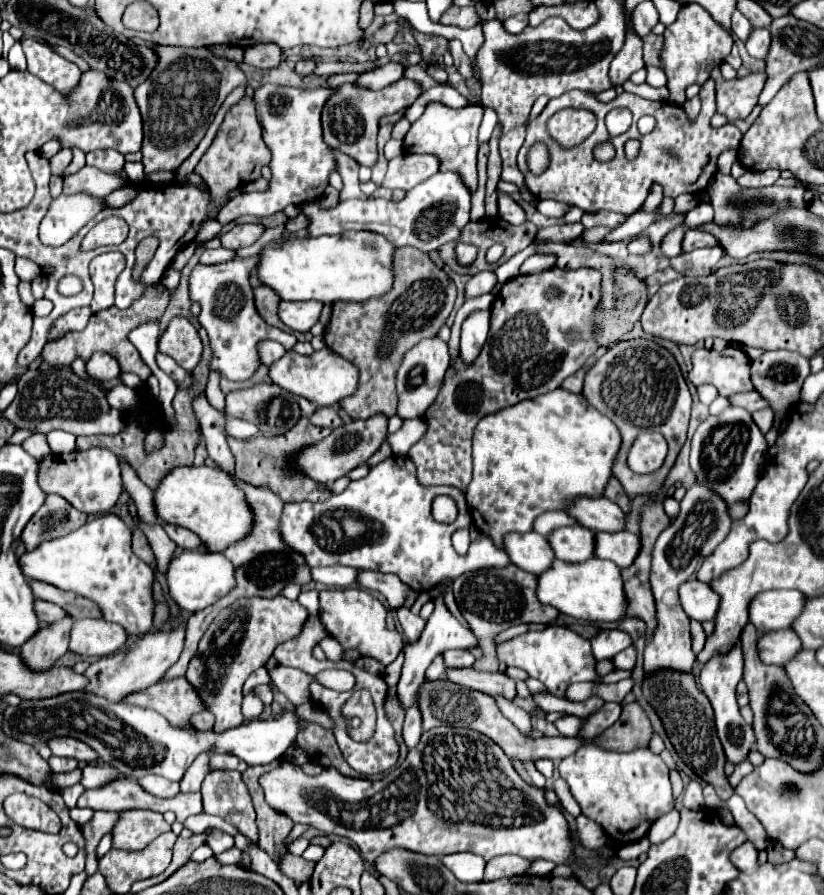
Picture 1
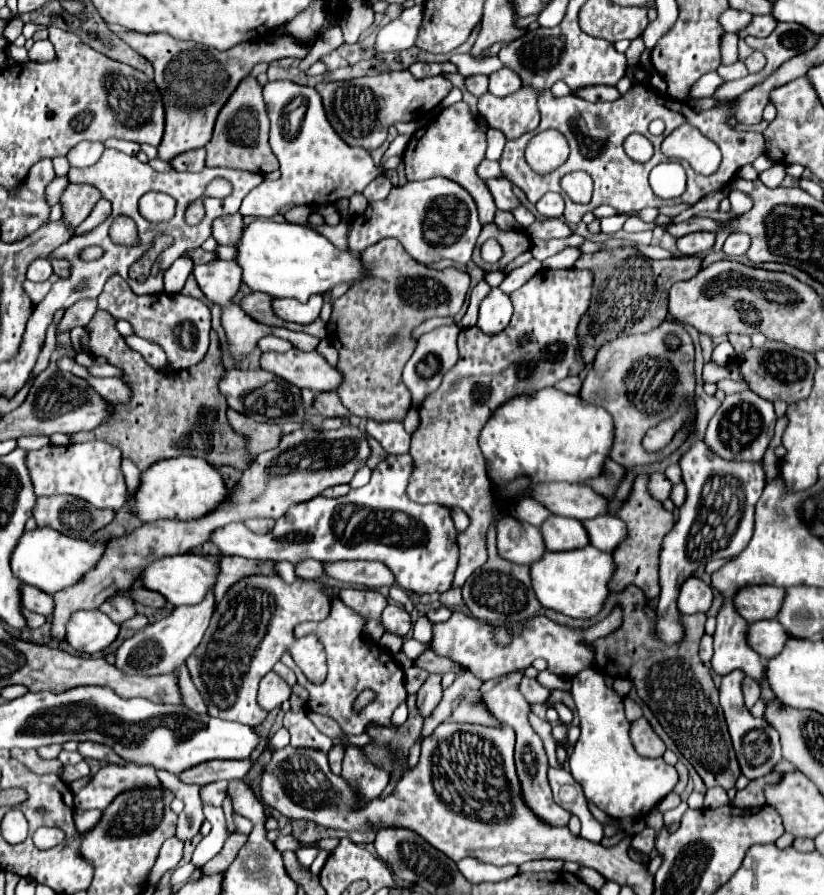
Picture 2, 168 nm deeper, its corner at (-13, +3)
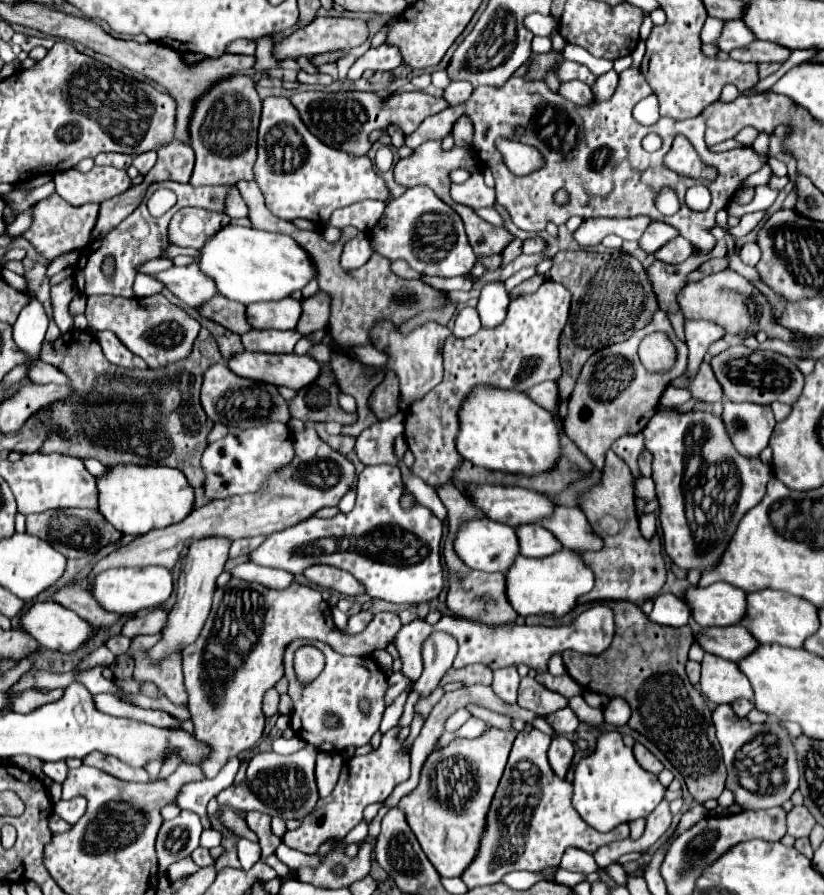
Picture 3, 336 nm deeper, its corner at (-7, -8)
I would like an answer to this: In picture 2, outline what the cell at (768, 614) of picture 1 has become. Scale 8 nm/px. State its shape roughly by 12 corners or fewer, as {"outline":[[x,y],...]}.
{"outline":[[739,589],[735,607],[749,623],[777,619],[785,589]]}

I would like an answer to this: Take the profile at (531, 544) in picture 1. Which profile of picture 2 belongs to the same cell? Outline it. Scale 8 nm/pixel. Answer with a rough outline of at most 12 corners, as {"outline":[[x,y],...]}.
{"outline":[[497,523],[499,555],[531,565],[545,555],[539,527]]}

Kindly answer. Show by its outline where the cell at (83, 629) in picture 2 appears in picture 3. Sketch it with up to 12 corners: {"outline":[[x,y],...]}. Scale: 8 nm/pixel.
{"outline":[[51,600],[33,602],[19,626],[61,652],[91,636],[83,618]]}

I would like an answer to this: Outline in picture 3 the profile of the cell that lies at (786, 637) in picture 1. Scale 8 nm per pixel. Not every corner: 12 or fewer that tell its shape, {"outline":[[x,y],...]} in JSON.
{"outline":[[739,624],[703,628],[695,642],[733,662],[759,646]]}

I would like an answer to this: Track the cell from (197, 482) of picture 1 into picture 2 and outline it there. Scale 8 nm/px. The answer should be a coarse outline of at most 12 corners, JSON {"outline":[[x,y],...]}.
{"outline":[[201,457],[157,461],[131,505],[143,521],[195,521],[229,489]]}

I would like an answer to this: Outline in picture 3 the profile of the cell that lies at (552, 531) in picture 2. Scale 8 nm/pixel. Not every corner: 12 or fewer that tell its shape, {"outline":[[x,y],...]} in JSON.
{"outline":[[521,524],[519,554],[543,558],[563,544],[541,524]]}

